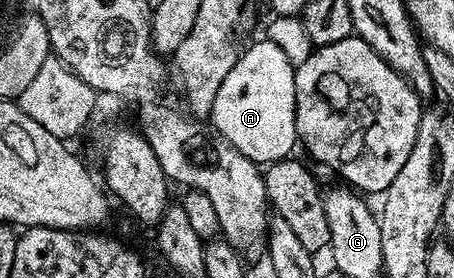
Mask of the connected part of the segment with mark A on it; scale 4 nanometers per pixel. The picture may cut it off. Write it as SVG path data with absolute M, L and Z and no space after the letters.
M261 39L251 49L243 48L232 71L224 75L220 91L216 91L208 118L213 132L253 161L287 160L298 141L294 70L288 56L272 41Z

